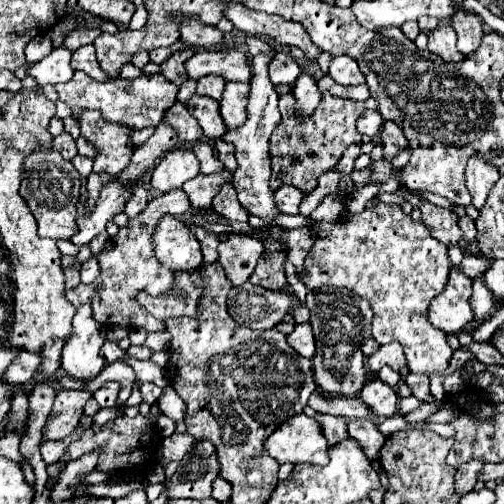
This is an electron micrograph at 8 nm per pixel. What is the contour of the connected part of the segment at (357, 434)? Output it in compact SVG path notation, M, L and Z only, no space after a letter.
M369 419L349 421L347 433L359 443L359 447L367 455L367 459L371 459L371 461L379 459L379 451L385 443L385 435L377 429L377 425L373 421L369 421Z

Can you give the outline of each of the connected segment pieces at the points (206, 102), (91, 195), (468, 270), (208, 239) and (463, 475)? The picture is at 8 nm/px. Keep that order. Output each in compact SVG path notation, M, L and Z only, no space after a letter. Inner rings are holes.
M193 95L187 103L187 109L199 121L207 139L223 137L223 133L227 133L227 127L223 123L221 113L219 113L219 103L215 99Z
M91 173L89 177L87 177L87 203L85 203L85 207L87 209L93 209L93 203L97 201L97 197L99 197L99 189L107 183L107 181L111 181L113 177L109 175L109 173Z
M465 253L465 257L463 257L459 269L461 269L469 279L475 279L475 277L479 277L479 275L485 273L487 265L489 265L489 259L483 259L483 257L477 257L477 255L471 255L471 253Z
M193 227L191 233L195 233L195 237L199 239L201 243L201 251L203 251L203 261L205 265L209 263L215 263L217 261L217 245L219 245L219 239L215 233L203 229L203 227Z
M469 461L467 465L461 465L457 469L457 475L455 475L455 493L459 497L463 497L465 493L469 493L473 489L473 485L477 483L477 475L479 475L481 467L483 467L481 461Z

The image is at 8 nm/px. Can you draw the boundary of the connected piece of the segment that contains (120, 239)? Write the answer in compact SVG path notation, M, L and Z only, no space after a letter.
M173 189L171 193L163 193L161 197L155 197L153 201L149 201L147 207L137 217L129 219L127 227L121 227L119 233L115 237L111 237L105 243L103 251L97 255L99 269L101 269L99 277L89 285L79 285L71 291L65 291L65 297L75 307L89 303L93 309L93 319L97 323L101 323L103 327L121 325L121 327L129 327L129 329L143 327L147 331L165 331L165 323L151 317L137 303L137 293L145 291L153 297L159 297L171 289L175 275L171 269L159 265L155 251L153 251L153 239L151 237L153 237L153 231L155 231L155 227L163 215L181 215L181 213L187 213L189 209L191 209L191 203L189 203L183 189Z

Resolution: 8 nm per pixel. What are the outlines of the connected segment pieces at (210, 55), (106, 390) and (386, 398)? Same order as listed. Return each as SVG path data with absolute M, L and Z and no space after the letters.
M197 49L191 59L187 59L187 75L199 79L203 75L221 75L225 81L251 79L249 55L241 49Z
M109 381L109 383L105 383L93 397L97 399L97 403L99 403L101 407L113 407L113 405L117 403L117 393L119 393L119 383Z
M379 379L369 381L359 393L359 399L379 417L393 417L397 411L397 401L399 401L395 389L381 383Z

